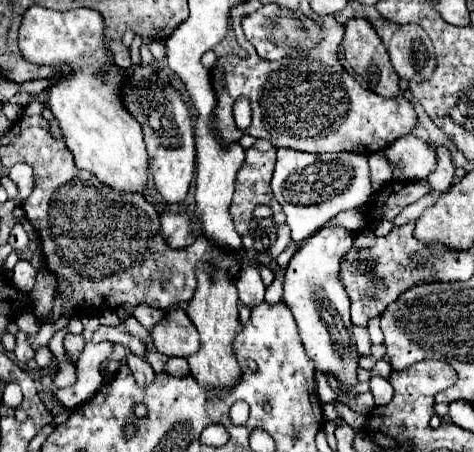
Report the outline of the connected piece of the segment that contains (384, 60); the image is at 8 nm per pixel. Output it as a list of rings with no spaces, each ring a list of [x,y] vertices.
[[[350,18],[346,20],[346,34],[342,40],[342,52],[346,62],[350,64],[350,68],[366,80],[368,88],[384,98],[392,98],[400,94],[400,86],[398,86],[398,74],[390,64],[388,52],[384,42],[380,40],[380,36],[376,34],[376,30],[372,28],[372,24],[366,18]]]

